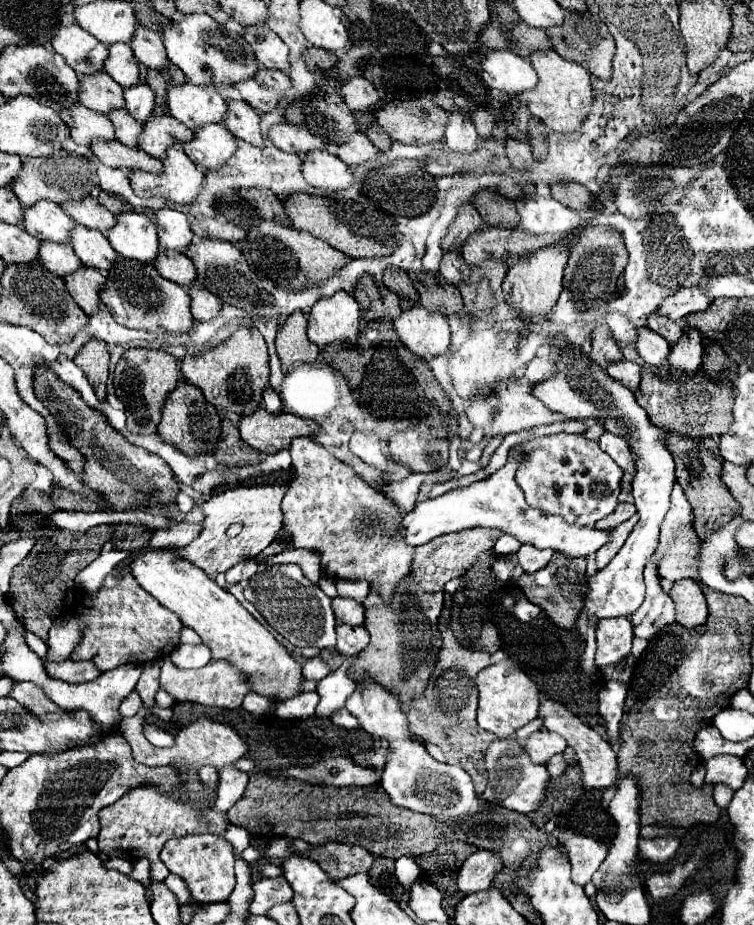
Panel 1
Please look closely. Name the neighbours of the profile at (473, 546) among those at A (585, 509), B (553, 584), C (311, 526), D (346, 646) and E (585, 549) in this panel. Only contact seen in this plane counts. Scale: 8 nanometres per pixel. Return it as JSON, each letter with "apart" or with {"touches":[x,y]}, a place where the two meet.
{"A":"apart","B":"apart","C":{"touches":[399,585]},"D":{"touches":[369,639]},"E":{"touches":[461,531]}}

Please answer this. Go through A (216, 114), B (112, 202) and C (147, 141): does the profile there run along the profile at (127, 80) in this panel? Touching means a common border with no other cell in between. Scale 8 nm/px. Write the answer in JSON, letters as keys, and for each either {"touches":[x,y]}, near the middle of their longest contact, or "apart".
{"A":"apart","B":"apart","C":"apart"}

